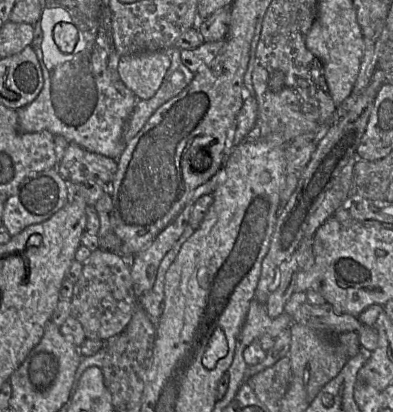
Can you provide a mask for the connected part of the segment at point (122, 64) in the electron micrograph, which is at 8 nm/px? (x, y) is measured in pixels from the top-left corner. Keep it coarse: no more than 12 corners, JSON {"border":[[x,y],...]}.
{"border":[[168,51],[120,58],[118,72],[139,100],[152,98],[170,68]]}

